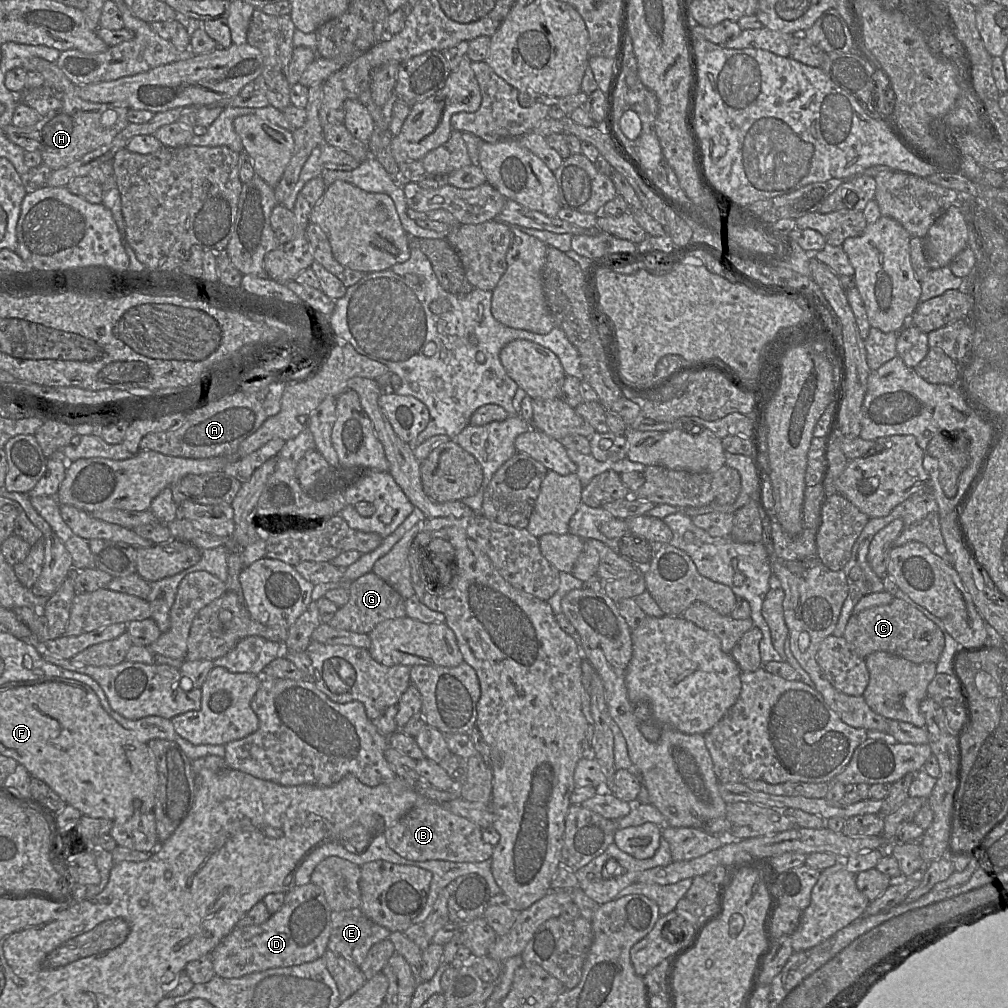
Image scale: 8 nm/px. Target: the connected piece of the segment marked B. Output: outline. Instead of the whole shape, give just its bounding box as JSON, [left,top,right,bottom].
[384,801,494,863]

